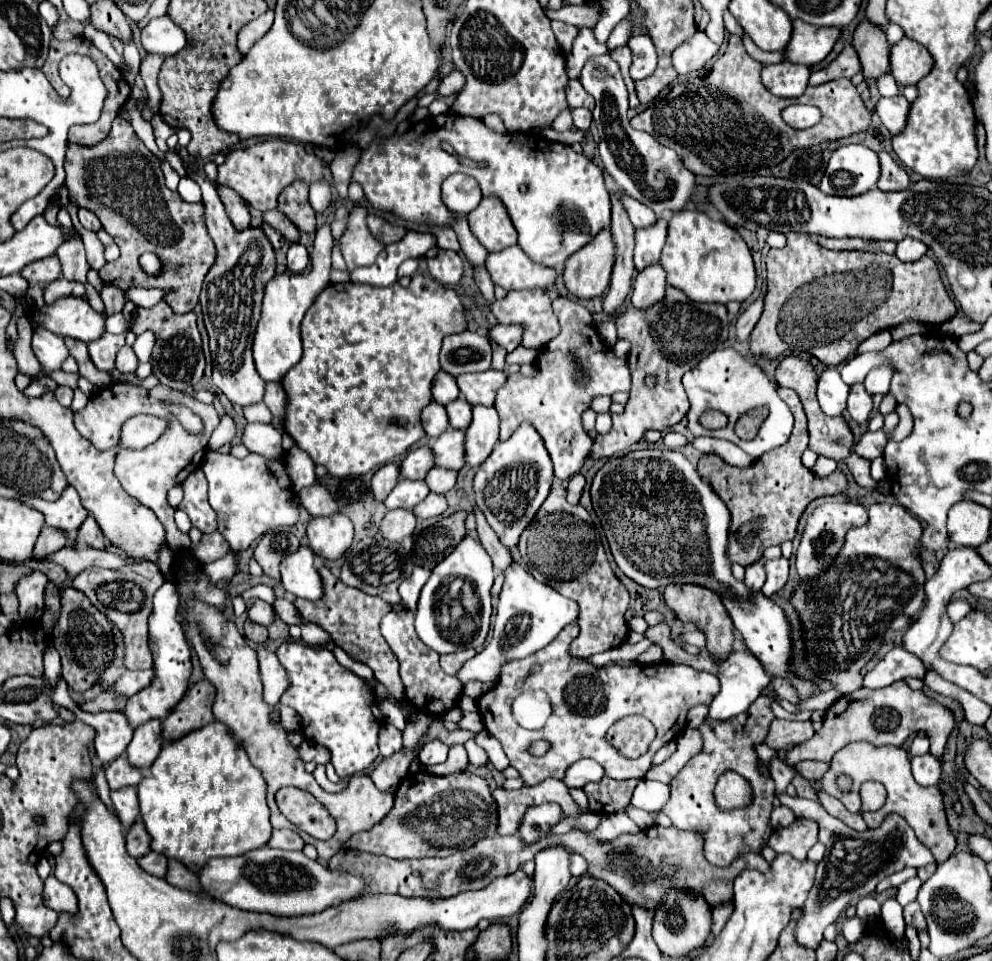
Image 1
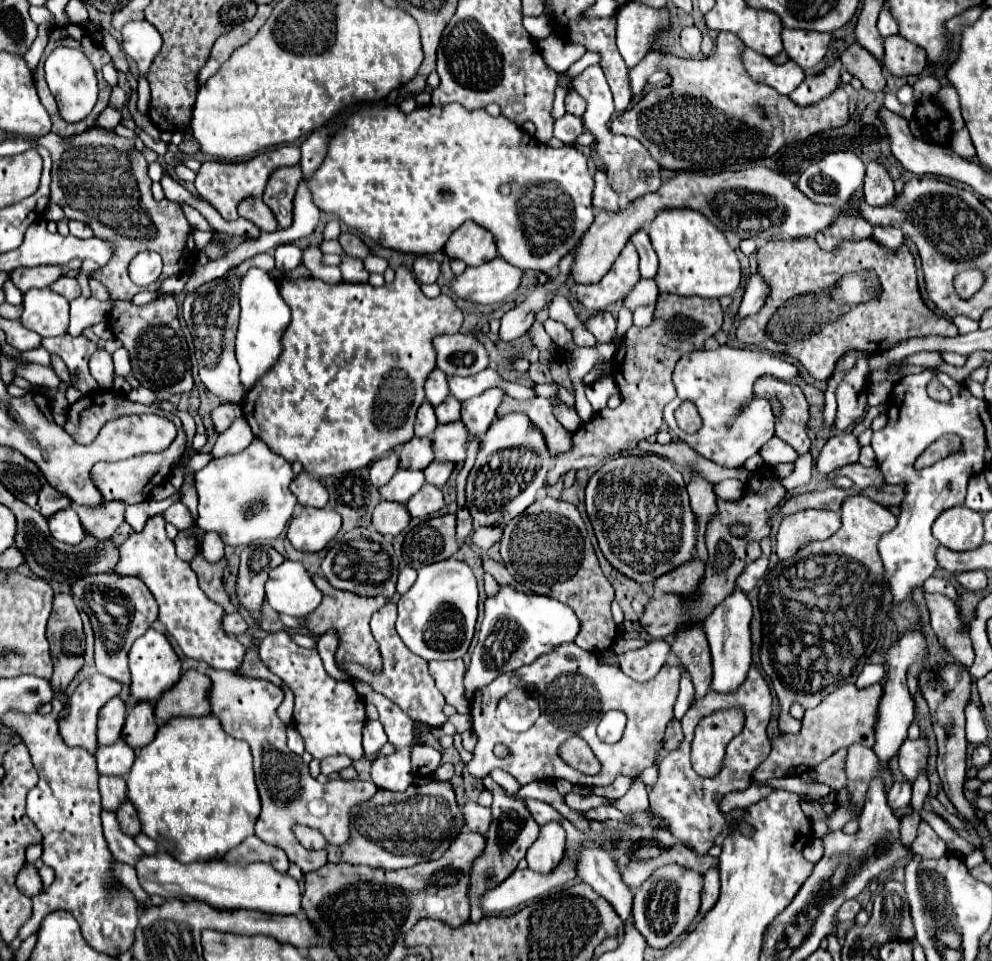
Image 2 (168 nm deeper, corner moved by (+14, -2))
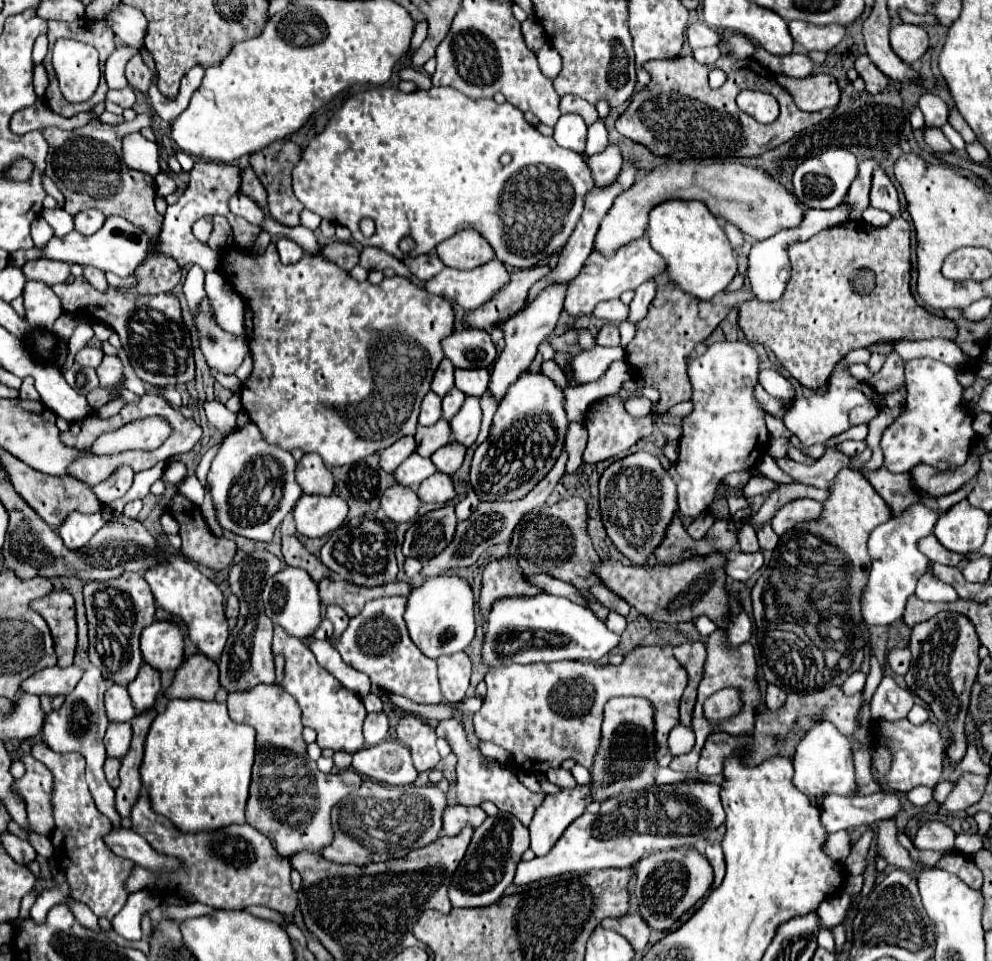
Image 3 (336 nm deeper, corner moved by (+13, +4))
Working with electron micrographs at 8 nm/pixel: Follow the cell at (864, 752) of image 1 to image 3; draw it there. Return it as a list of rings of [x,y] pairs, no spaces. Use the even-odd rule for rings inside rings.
[[[927,821],[919,827],[913,843],[917,849],[947,851],[955,843],[955,831],[943,821]]]

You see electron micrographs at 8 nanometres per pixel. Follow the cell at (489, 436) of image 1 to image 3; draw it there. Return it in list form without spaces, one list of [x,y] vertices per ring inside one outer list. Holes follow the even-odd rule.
[[[553,285],[549,289],[545,289],[545,293],[541,293],[541,297],[537,297],[537,301],[533,301],[533,305],[529,305],[529,309],[525,313],[513,315],[505,325],[503,325],[503,333],[505,333],[505,347],[499,353],[493,371],[491,371],[491,381],[487,391],[491,393],[491,397],[495,401],[501,401],[509,389],[511,383],[517,381],[517,377],[529,369],[531,361],[537,355],[537,347],[539,343],[555,329],[555,323],[559,319],[559,313],[563,309],[563,299],[565,299],[565,285]]]

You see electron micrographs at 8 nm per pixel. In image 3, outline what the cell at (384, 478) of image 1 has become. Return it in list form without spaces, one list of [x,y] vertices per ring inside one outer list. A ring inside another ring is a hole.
[[[403,437],[401,441],[397,441],[397,443],[393,443],[391,447],[387,447],[385,451],[381,451],[381,461],[379,461],[379,465],[381,465],[381,469],[385,469],[387,473],[393,473],[411,453],[415,451],[415,441],[413,441],[413,437]]]

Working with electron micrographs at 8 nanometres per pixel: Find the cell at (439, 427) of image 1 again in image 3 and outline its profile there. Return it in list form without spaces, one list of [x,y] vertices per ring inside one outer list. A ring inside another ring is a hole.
[[[429,391],[421,405],[419,425],[435,425],[439,419],[441,419],[441,397]]]

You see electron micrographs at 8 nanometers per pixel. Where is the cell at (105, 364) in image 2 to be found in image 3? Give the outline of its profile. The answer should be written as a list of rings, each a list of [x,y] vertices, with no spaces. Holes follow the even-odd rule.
[[[83,347],[77,355],[75,355],[75,361],[85,365],[85,367],[99,367],[99,363],[103,361],[103,351],[97,349],[97,347]]]

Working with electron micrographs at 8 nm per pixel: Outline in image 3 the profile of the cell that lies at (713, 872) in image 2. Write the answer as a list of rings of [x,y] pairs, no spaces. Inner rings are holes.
[[[709,841],[709,845],[705,847],[705,855],[707,855],[707,861],[711,863],[711,867],[715,871],[715,879],[713,879],[713,885],[711,885],[711,891],[713,891],[721,885],[723,875],[725,875],[725,861],[723,861],[721,843],[719,841]]]

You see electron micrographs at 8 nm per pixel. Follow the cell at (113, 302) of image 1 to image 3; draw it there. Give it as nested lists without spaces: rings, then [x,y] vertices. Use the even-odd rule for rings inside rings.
[[[85,267],[85,269],[83,269],[83,277],[85,277],[97,291],[107,291],[107,287],[109,287],[109,283],[107,283],[107,279],[105,279],[105,273],[99,271],[99,269],[95,269],[95,267]]]

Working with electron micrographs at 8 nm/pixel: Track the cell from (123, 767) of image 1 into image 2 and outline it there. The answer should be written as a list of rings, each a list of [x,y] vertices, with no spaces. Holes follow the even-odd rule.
[[[118,739],[116,743],[112,743],[108,747],[98,747],[98,751],[96,751],[100,775],[122,777],[130,771],[134,759],[136,759],[134,751],[132,751],[132,747],[128,747],[128,743],[124,739]]]

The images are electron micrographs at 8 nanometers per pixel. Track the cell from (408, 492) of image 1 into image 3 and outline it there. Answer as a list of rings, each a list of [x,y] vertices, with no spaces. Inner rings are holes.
[[[413,453],[411,457],[407,457],[397,469],[395,469],[395,481],[403,487],[413,487],[419,485],[421,481],[425,481],[427,477],[431,477],[437,469],[433,467],[431,459],[423,459],[417,453]]]

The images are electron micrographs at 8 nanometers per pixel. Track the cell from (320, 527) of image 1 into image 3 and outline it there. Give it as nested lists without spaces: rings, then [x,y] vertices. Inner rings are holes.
[[[303,495],[293,509],[297,533],[305,537],[323,537],[335,531],[345,517],[347,505],[337,495]]]

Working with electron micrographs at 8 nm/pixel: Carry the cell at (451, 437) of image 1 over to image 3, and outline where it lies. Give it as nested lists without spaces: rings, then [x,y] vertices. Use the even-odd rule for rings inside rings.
[[[467,397],[459,413],[449,421],[451,425],[451,441],[471,447],[479,435],[481,425],[481,407],[477,397]]]

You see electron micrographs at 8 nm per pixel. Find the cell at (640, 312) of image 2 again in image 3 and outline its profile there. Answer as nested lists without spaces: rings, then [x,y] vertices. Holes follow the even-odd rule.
[[[665,201],[651,209],[647,239],[665,259],[667,281],[697,299],[711,299],[727,289],[737,275],[735,251],[717,217],[701,201]]]

